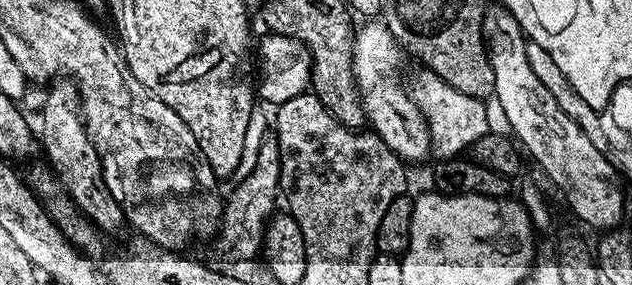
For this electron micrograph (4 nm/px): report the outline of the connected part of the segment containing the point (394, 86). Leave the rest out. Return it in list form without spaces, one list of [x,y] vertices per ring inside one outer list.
[[[363,23],[354,34],[355,49],[351,52],[351,71],[355,88],[367,117],[367,125],[404,162],[423,161],[432,156],[431,132],[427,120],[399,83],[400,46],[383,23]]]

